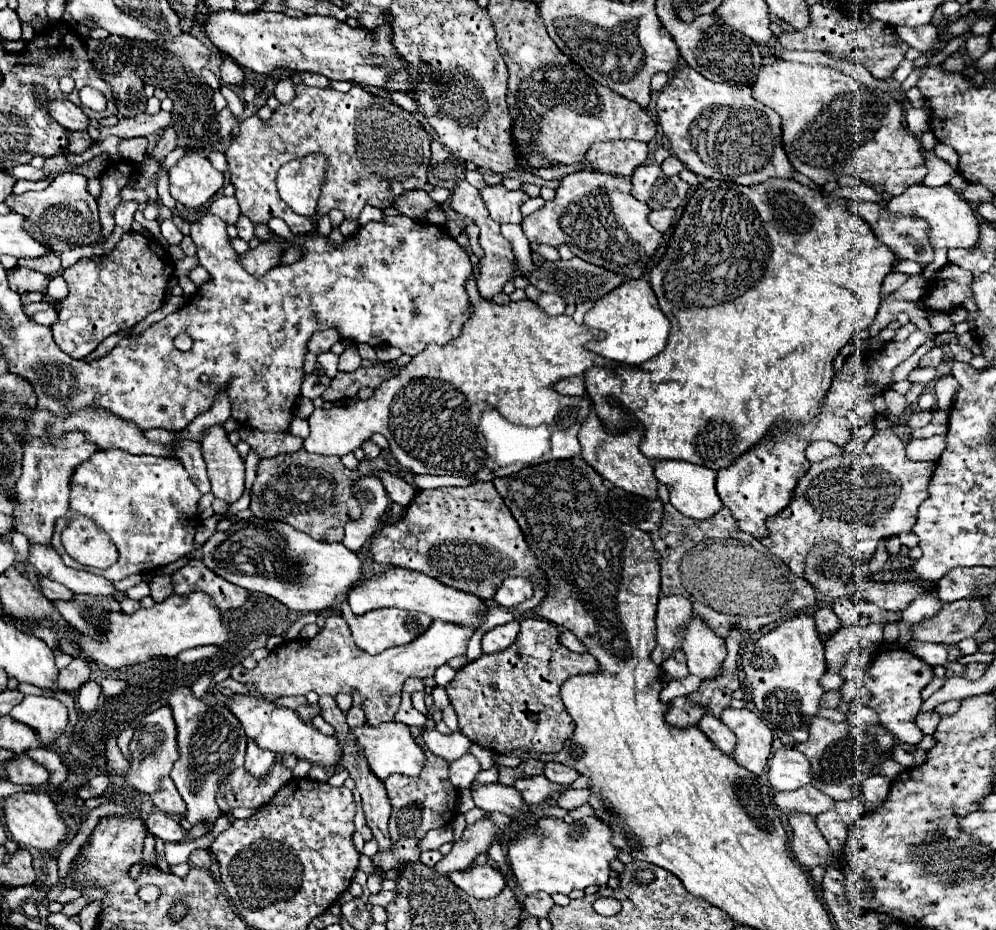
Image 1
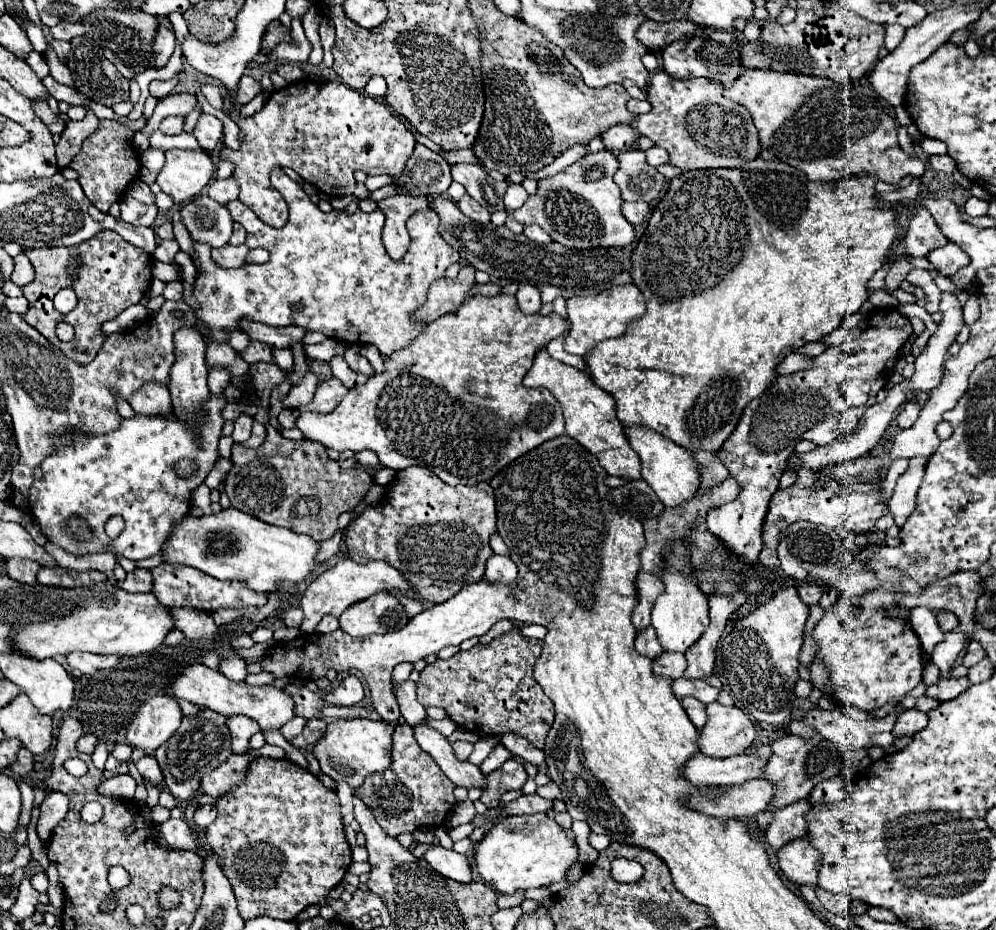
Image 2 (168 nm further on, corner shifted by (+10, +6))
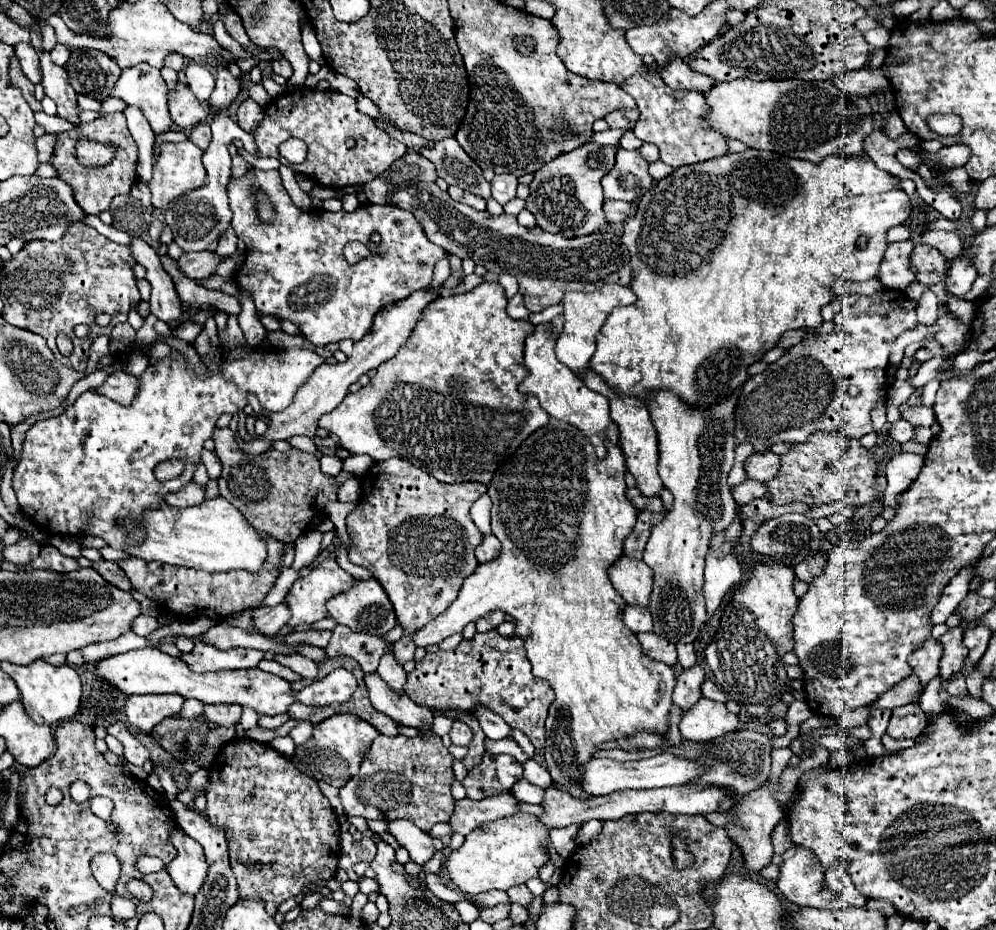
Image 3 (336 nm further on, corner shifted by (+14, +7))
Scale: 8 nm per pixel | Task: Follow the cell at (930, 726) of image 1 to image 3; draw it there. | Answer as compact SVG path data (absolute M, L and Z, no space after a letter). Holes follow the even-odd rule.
M904 705L892 711L888 723L888 735L894 739L916 739L926 727L926 715L920 705Z

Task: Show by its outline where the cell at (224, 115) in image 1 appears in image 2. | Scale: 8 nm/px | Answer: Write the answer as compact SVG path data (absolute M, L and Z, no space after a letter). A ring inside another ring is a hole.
M202 114L194 128L194 136L200 148L204 148L206 152L212 152L220 144L220 138L222 138L222 120L218 120L212 114Z

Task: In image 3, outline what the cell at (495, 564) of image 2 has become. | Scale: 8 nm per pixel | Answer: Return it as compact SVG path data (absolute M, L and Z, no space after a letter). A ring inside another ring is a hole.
M490 535L490 537L484 537L484 541L478 545L476 559L480 563L488 563L488 561L494 561L500 555L500 551L502 551L500 541L494 535Z

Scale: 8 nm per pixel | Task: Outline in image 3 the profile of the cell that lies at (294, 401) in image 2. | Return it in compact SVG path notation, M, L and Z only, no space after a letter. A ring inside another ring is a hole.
M272 347L266 353L252 353L250 359L222 361L220 367L208 359L202 361L210 369L208 379L200 379L190 369L186 359L178 351L174 351L170 357L156 363L152 369L144 371L138 397L132 401L132 405L124 407L100 393L86 391L62 415L34 423L26 433L22 459L12 477L12 485L22 513L32 521L36 521L38 525L46 527L50 533L72 535L72 537L96 535L102 537L114 549L138 545L146 539L146 531L140 523L142 513L160 509L168 493L176 493L192 481L196 467L202 461L204 441L212 437L220 415L244 409L248 403L248 393L254 393L260 399L262 409L284 411L294 401L296 391L308 381L308 377L316 371L316 367L322 365L322 359L314 351L298 347L292 349ZM176 457L186 461L184 473L172 481L154 479L156 465L160 461ZM126 517L134 523L132 529L126 529L124 525Z

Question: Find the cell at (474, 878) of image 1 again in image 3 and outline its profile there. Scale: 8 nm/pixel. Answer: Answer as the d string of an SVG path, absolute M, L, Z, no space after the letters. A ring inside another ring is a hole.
M390 821L388 829L400 841L400 845L410 851L410 859L414 863L424 865L434 857L436 853L434 843L432 843L434 839L422 829L414 827L410 821Z

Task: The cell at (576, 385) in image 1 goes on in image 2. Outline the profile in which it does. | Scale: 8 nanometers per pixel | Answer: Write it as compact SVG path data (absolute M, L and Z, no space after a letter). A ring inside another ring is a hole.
M540 348L534 356L532 368L524 376L524 386L548 388L554 394L554 398L558 398L558 402L562 404L564 418L566 418L566 434L578 440L586 450L590 450L608 474L632 478L632 480L640 478L640 458L632 450L632 446L628 446L624 426L616 418L616 402L608 392L600 390L600 386L596 386L588 374L560 360L554 360L546 352L546 348Z

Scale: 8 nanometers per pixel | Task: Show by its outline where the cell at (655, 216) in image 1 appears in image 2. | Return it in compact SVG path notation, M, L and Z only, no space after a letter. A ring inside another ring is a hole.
M624 202L624 204L622 204L622 214L624 214L624 218L626 218L628 222L632 222L634 226L642 224L642 222L646 220L648 212L650 212L650 206L644 204L644 202Z

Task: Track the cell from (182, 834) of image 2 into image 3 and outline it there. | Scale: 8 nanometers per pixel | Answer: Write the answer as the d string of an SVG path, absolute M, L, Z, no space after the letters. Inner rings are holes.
M180 827L170 835L170 843L178 851L176 859L170 863L170 877L174 879L178 889L196 895L208 873L204 851L201 845L186 835Z

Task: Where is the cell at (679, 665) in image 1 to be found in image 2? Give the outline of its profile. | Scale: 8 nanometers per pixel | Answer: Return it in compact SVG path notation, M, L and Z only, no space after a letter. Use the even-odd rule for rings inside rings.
M648 626L646 630L636 634L636 650L648 658L656 658L658 654L662 654L662 646L656 638L654 626Z

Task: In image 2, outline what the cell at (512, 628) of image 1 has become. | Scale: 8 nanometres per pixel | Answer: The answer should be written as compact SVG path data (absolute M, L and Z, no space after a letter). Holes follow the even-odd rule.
M500 620L500 622L496 622L484 636L480 636L480 642L482 642L482 644L488 644L488 642L492 642L496 636L508 632L512 626L514 626L514 624L512 624L510 620Z

